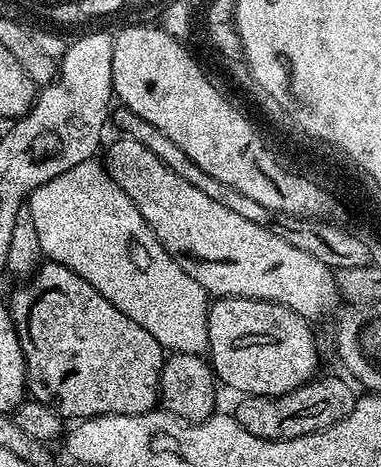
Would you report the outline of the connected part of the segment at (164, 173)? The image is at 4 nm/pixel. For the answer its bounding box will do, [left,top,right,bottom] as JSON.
[102,135,336,319]

